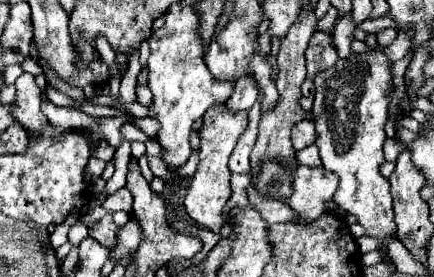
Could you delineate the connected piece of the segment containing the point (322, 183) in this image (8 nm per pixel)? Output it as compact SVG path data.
M299 166L295 170L293 196L285 202L297 212L299 222L311 222L327 212L337 186L339 178L323 166Z

